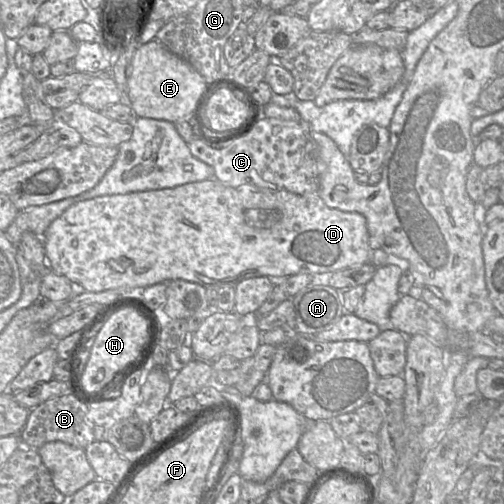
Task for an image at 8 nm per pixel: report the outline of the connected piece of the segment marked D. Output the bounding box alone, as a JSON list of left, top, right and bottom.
[42,179,371,292]

